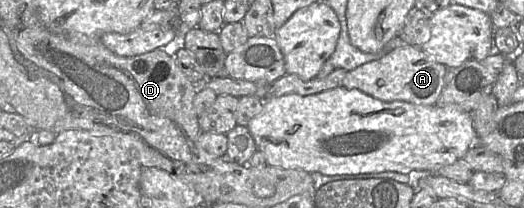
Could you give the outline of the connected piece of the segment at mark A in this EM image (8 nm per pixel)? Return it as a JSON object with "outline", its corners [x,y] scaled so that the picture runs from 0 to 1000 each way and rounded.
{"outline":[[[773,212],[719,288],[662,341],[653,418],[683,428],[733,490],[771,486],[794,505],[830,505],[851,399],[855,327],[802,226]]]}

